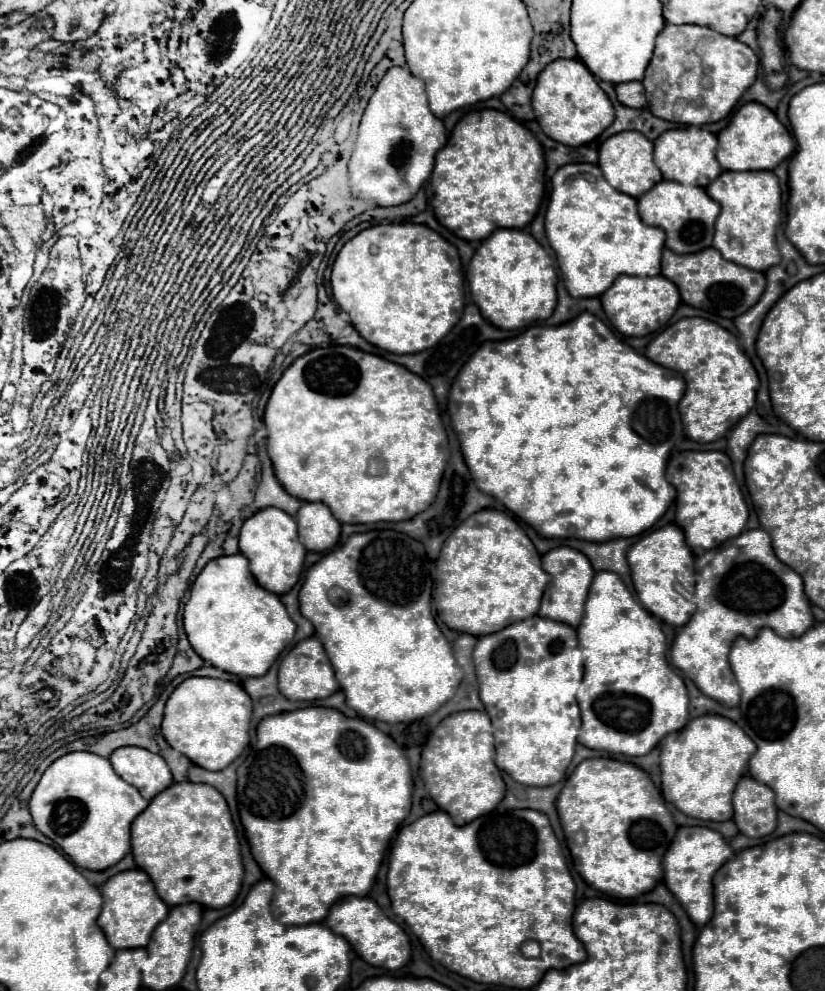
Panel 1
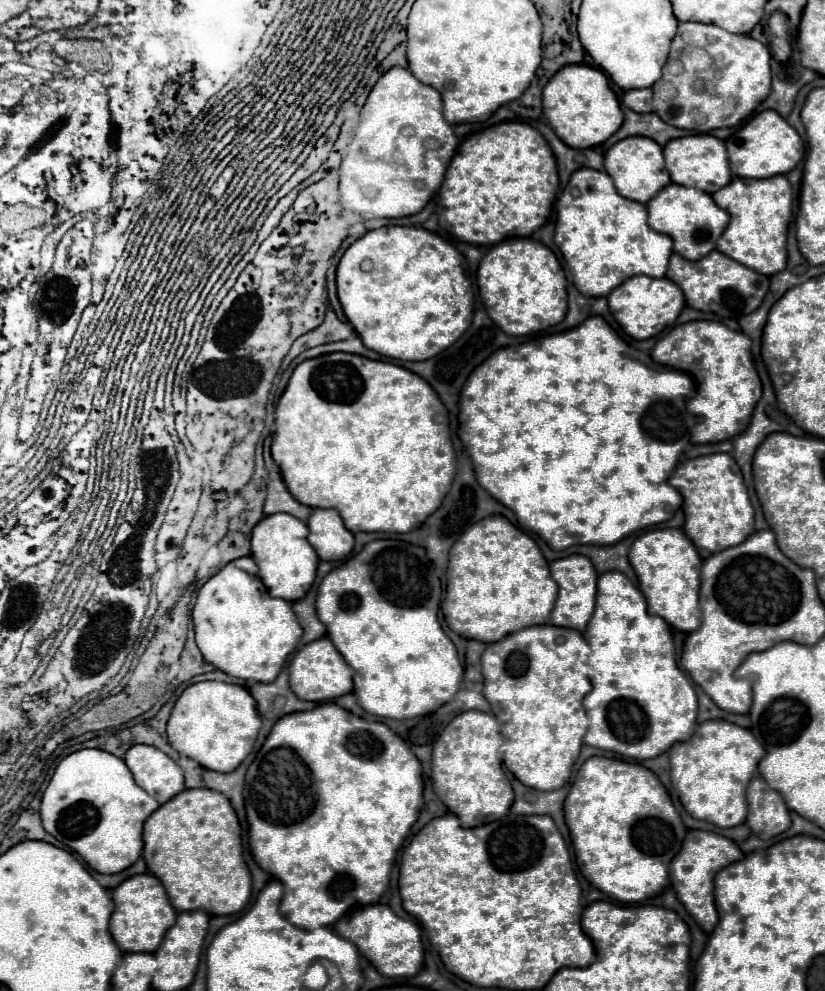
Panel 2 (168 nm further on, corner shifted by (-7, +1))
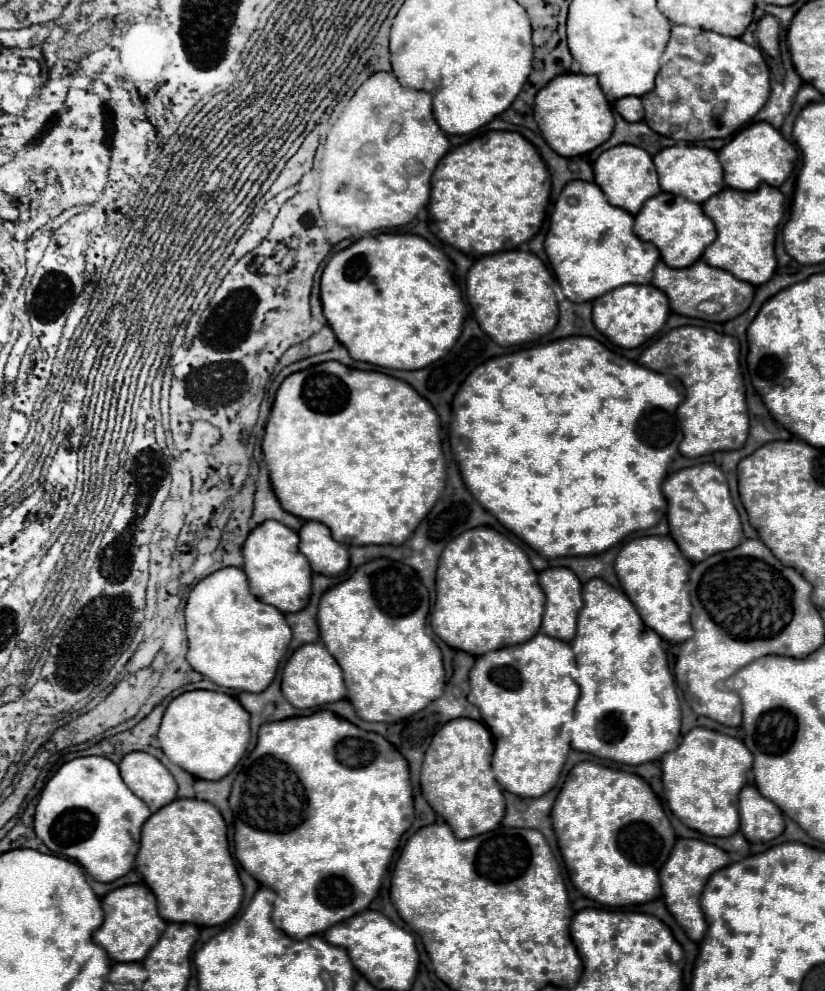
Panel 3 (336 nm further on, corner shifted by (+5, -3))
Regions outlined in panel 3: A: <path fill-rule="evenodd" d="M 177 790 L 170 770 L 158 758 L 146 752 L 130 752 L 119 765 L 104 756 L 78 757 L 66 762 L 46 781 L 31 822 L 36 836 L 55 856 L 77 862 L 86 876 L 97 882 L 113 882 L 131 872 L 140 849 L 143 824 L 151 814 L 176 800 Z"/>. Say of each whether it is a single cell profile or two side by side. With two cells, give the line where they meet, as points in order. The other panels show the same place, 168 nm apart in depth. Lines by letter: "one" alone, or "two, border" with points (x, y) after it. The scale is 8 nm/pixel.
A: two, border (119, 765), (118, 769), (121, 779), (152, 813)

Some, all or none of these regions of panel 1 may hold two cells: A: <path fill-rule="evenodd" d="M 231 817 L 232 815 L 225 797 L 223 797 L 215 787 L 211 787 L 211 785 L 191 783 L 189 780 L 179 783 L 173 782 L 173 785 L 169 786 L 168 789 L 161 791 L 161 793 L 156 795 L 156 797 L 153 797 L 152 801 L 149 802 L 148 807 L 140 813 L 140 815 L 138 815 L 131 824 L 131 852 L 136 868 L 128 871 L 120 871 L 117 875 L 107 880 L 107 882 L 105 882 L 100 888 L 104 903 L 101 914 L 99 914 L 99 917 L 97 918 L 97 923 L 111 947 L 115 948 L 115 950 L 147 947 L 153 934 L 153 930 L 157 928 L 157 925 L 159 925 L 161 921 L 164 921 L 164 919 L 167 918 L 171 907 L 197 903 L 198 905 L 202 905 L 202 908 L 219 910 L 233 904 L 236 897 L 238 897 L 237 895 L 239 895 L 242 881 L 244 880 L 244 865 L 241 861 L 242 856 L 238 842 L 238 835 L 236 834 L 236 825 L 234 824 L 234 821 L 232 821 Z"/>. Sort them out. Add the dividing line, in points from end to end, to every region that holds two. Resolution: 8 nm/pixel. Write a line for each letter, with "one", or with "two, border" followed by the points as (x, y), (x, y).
A: two, border (136, 868), (141, 868), (148, 875), (157, 895), (170, 907)

